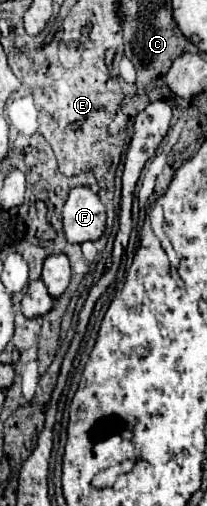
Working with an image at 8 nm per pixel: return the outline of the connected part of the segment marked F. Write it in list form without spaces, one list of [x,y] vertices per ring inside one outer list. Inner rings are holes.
[[[75,187],[63,205],[67,243],[97,241],[105,229],[105,205],[89,187]]]

